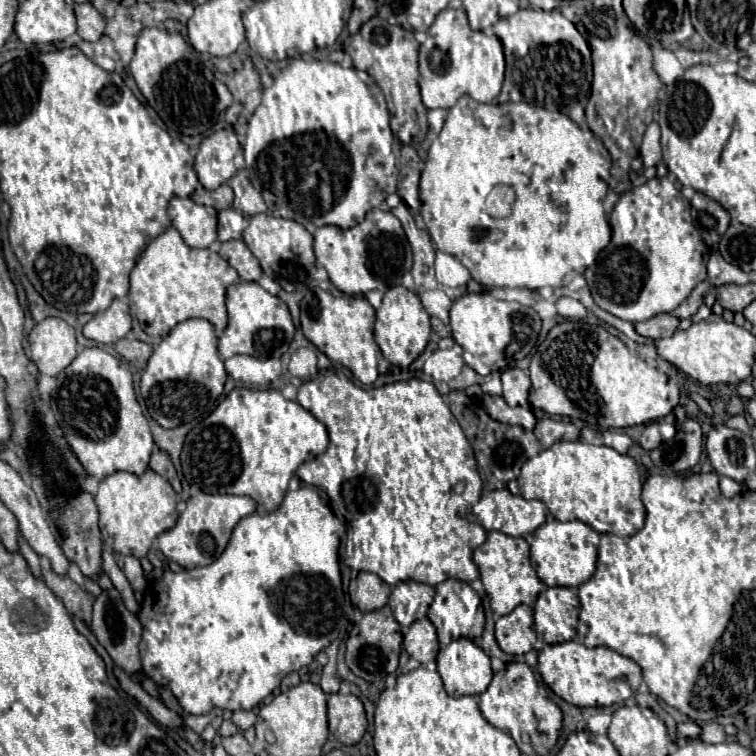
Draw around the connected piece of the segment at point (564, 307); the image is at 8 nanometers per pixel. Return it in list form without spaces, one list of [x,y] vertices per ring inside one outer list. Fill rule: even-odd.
[[[560,298],[556,302],[556,308],[558,308],[558,314],[568,320],[582,320],[590,314],[578,300],[572,300],[572,298]]]

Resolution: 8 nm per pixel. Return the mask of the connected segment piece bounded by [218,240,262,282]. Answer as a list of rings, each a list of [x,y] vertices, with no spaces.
[[[230,240],[228,244],[220,244],[220,256],[224,256],[224,260],[230,262],[232,268],[236,268],[236,272],[240,274],[242,280],[246,282],[258,282],[262,276],[262,268],[260,262],[256,260],[256,256],[248,250],[248,246],[242,240]]]

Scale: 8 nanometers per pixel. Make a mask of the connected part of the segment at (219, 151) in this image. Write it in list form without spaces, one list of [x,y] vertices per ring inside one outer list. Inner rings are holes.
[[[218,130],[208,136],[196,154],[194,170],[206,190],[216,190],[236,174],[234,156],[238,154],[240,144],[234,130]]]

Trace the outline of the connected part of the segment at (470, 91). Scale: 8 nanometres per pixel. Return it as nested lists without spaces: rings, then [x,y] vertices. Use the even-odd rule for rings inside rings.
[[[452,8],[442,10],[428,32],[432,32],[432,28],[444,32],[444,28],[452,28],[452,24],[456,24],[456,28],[448,44],[428,36],[420,46],[420,92],[426,108],[452,108],[464,94],[472,96],[476,102],[492,102],[502,88],[504,52],[500,40],[496,36],[486,36],[484,32],[474,32],[466,13]]]

